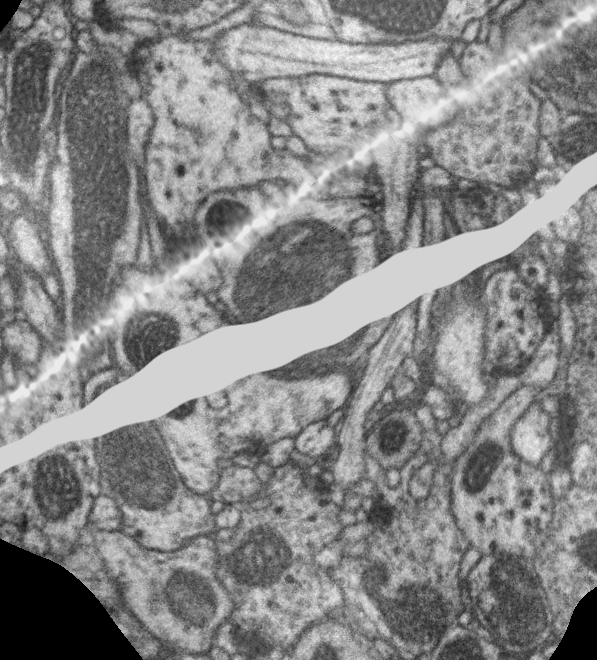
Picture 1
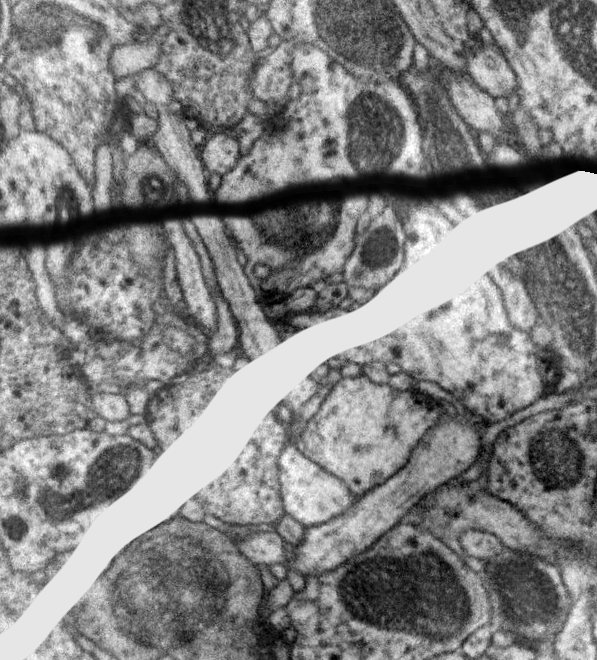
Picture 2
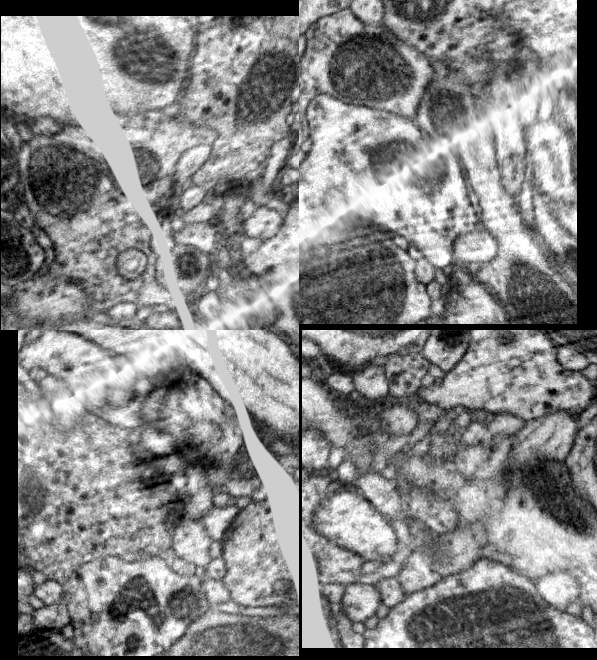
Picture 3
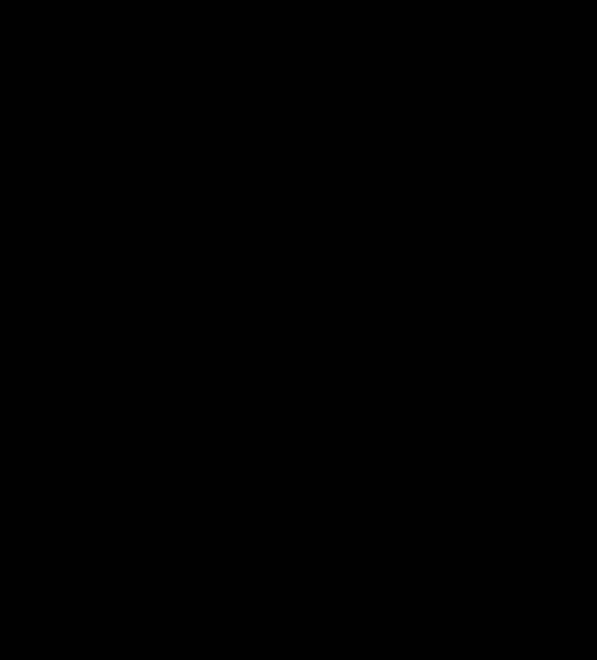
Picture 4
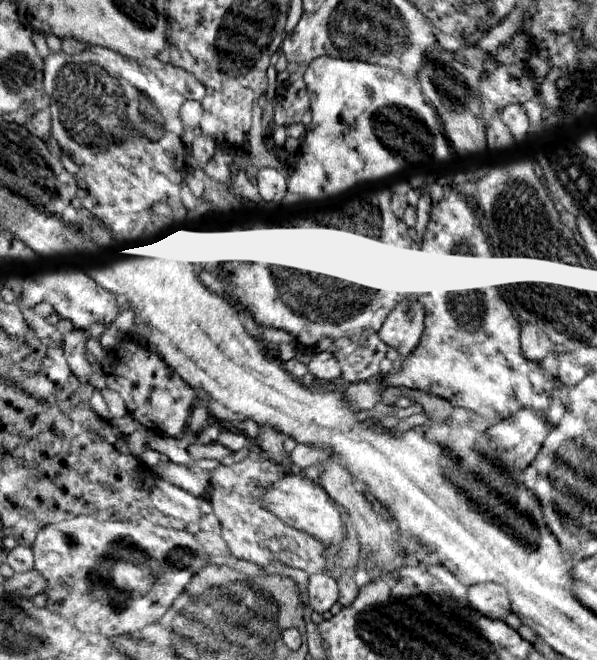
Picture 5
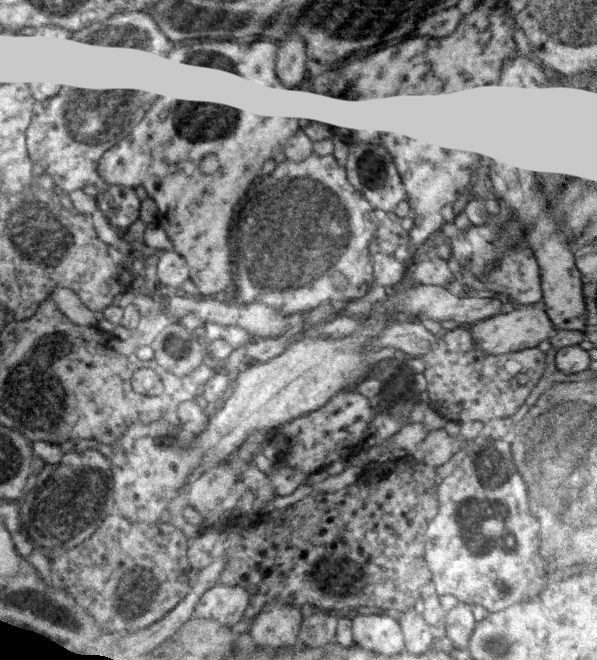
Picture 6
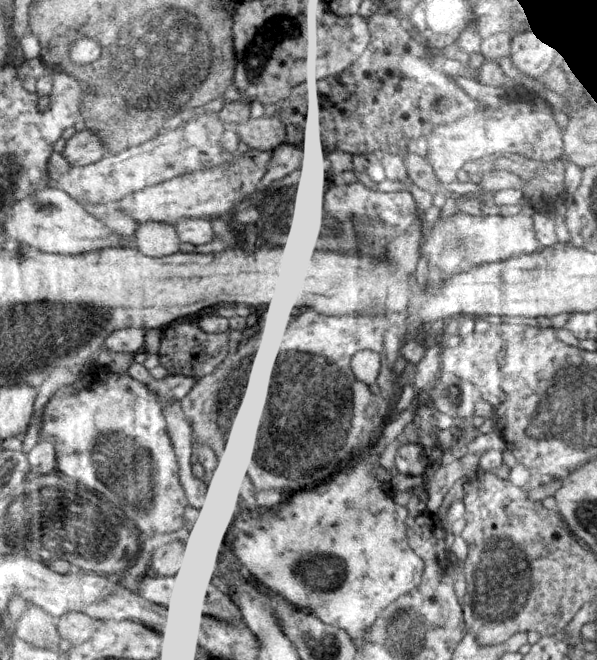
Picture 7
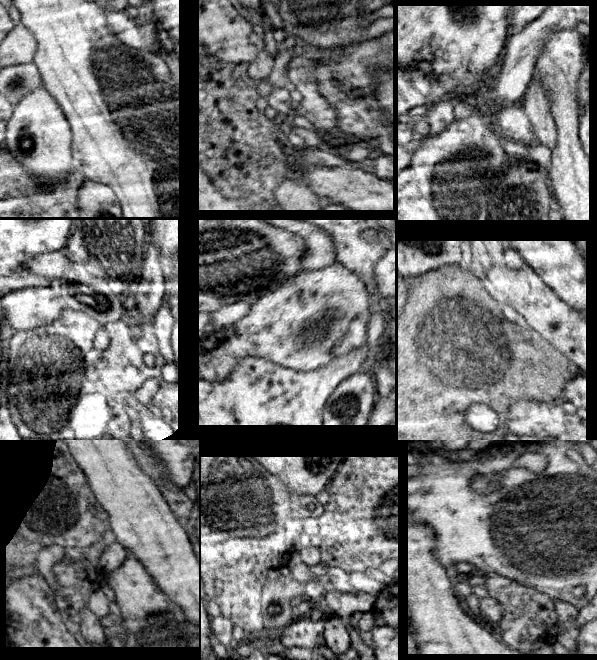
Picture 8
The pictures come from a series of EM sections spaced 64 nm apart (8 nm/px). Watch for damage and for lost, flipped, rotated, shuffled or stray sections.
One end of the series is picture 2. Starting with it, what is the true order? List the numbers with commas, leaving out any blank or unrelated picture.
2, 1, 6, 3, 5, 7, 8

